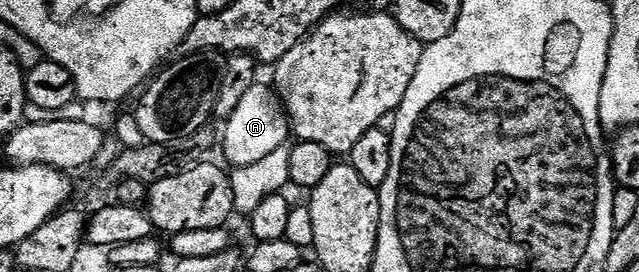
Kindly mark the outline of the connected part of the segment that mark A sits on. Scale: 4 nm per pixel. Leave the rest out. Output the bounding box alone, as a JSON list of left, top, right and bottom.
[220,82,288,167]

